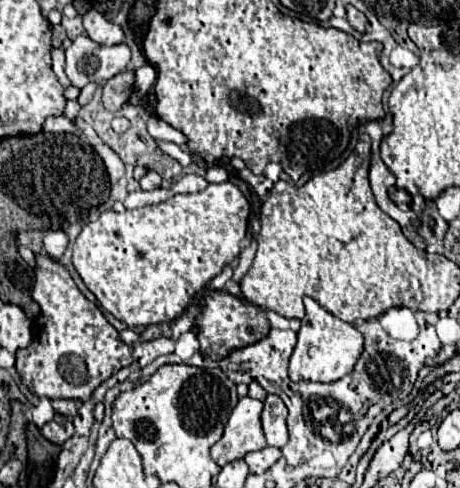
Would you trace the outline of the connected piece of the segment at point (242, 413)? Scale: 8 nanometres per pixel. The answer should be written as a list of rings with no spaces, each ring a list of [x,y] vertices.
[[[249,396],[239,398],[239,404],[233,408],[221,440],[211,448],[211,458],[219,466],[241,460],[247,452],[263,450],[267,446],[261,428],[261,410],[261,400]]]

